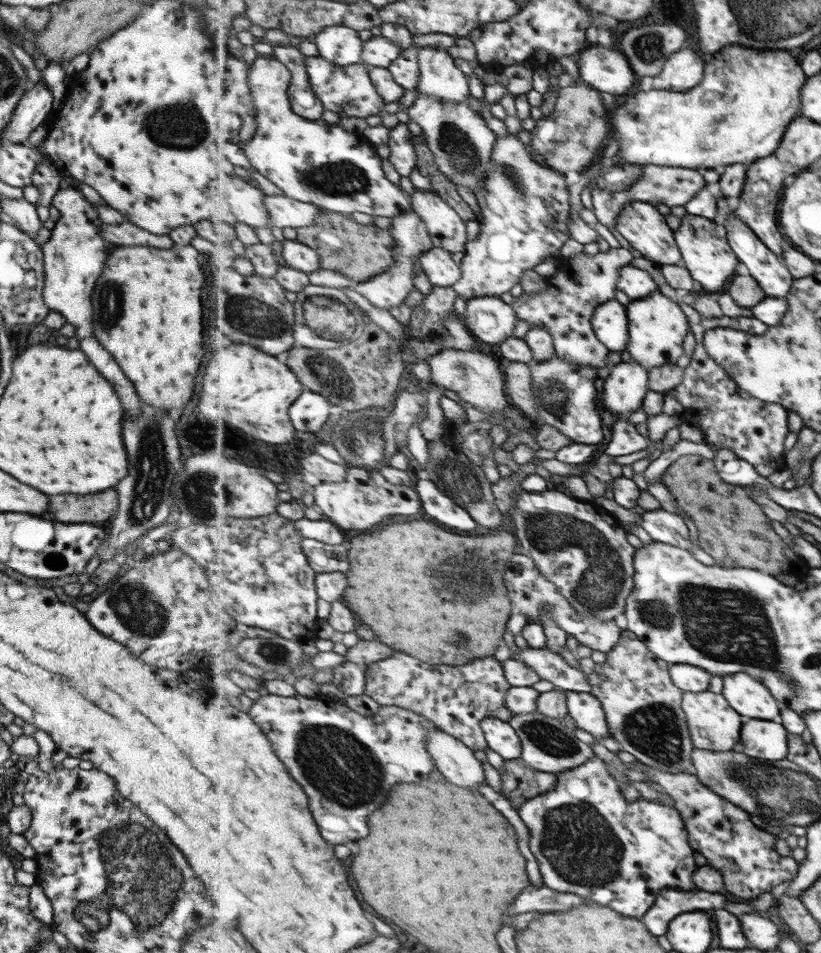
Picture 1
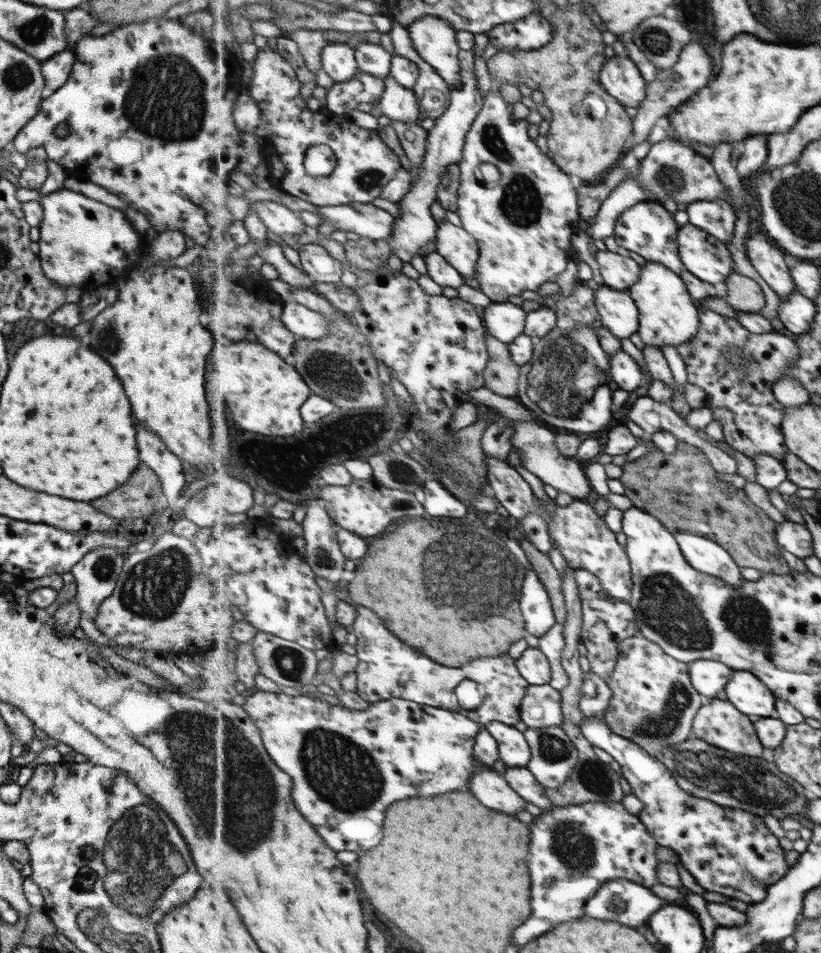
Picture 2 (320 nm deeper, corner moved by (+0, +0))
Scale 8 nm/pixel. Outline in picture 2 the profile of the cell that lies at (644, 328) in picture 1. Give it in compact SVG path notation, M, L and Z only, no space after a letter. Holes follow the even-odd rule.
M646 261L642 266L642 276L629 289L640 310L640 324L638 333L645 345L661 347L676 346L689 342L698 334L701 328L700 314L694 296L688 290L682 276L673 272L666 264Z

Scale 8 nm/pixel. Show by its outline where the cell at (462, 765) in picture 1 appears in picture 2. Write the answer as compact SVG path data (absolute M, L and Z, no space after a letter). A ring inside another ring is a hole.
M483 764L472 774L469 790L473 790L485 806L501 810L509 816L515 816L527 808L527 801L511 788L506 777Z

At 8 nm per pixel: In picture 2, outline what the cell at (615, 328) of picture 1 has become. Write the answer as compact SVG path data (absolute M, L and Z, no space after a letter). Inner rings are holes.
M607 285L596 287L596 305L605 326L618 338L629 338L638 332L640 310L629 291L611 288Z

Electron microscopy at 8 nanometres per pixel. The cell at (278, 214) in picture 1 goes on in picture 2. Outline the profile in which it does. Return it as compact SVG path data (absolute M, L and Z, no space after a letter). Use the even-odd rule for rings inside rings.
M351 203L335 206L318 206L321 220L342 231L356 232L373 240L391 238L396 218L373 204Z

